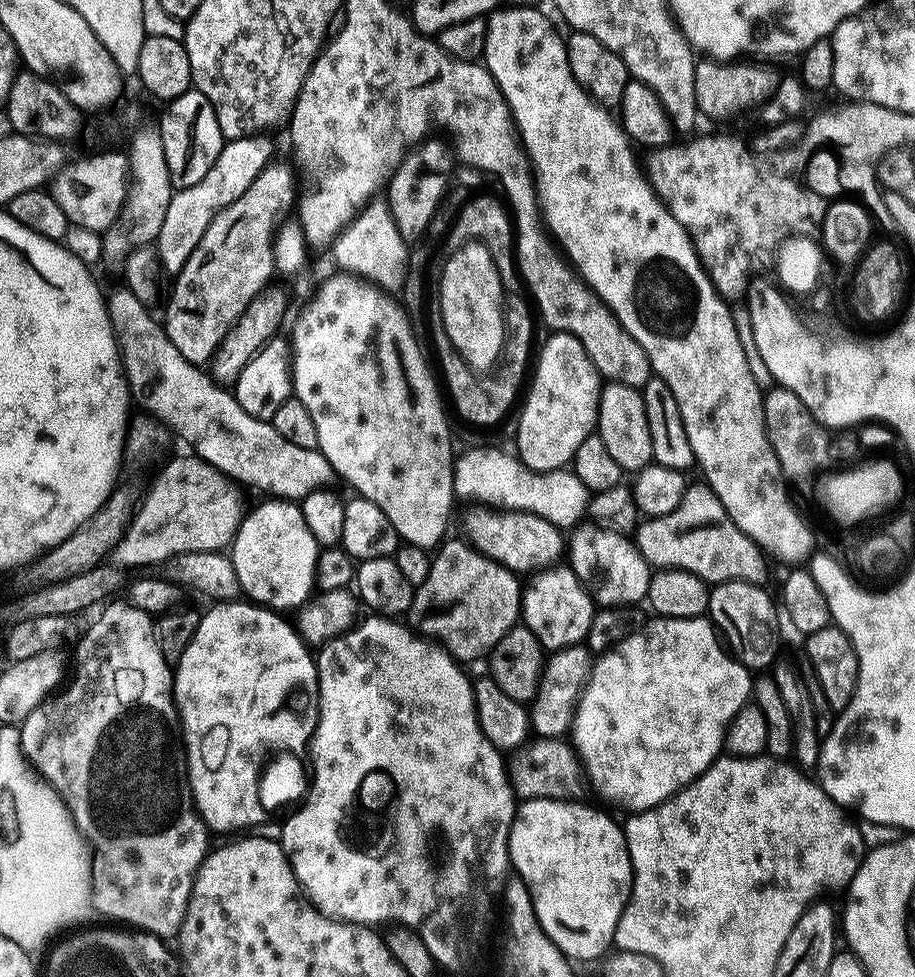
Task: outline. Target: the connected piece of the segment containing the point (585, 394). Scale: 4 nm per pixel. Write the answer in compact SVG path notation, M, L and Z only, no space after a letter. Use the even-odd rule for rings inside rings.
M556 332L544 344L544 349L540 352L540 357L535 357L534 368L536 364L536 373L532 376L532 385L527 385L526 395L523 397L524 409L520 412L520 421L516 424L516 449L515 455L518 457L524 467L529 468L532 472L554 472L563 469L565 466L571 465L574 454L578 450L578 446L582 446L582 442L586 442L588 436L596 432L596 419L598 418L598 410L600 409L600 389L602 387L602 377L592 365L592 359L586 354L586 350L582 346L582 342L578 342L578 338L574 338L568 332Z

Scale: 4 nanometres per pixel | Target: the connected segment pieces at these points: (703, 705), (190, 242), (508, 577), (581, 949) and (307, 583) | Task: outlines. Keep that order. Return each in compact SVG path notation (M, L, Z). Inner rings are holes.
M704 616L694 618L652 618L652 621L641 630L633 630L629 636L620 641L619 644L608 648L595 657L591 665L587 679L580 689L579 699L575 702L574 715L570 723L571 747L574 749L580 764L583 775L592 783L592 788L608 804L613 804L616 808L625 808L625 813L639 814L645 812L647 808L658 806L664 800L679 792L680 789L697 780L712 761L721 755L724 748L724 731L728 728L728 723L738 714L738 710L743 704L749 703L752 695L753 677L749 669L745 668L731 651L726 650L718 635L711 619Z
M262 134L244 136L241 140L229 140L218 154L214 166L206 170L202 182L194 182L194 186L173 191L167 207L166 219L162 223L161 232L154 241L154 252L160 255L158 264L169 274L175 274L186 266L186 258L194 254L194 246L202 242L202 234L210 226L212 219L226 206L238 202L246 190L258 178L258 174L269 167L272 156L272 144Z
M463 539L452 540L439 545L438 551L432 556L430 574L426 582L415 585L412 593L413 605L432 604L431 639L439 644L453 660L476 660L487 657L494 645L499 642L510 629L517 627L520 615L520 594L522 584L517 573L505 564L484 556L475 548L469 546Z
M523 801L508 828L508 858L528 888L534 914L554 946L569 961L599 961L613 947L616 927L628 905L632 863L623 827L596 808L572 803L576 802Z
M283 498L265 500L268 501L258 505L253 512L251 509L241 520L236 538L230 544L232 565L238 574L240 591L249 601L260 606L267 606L272 610L284 610L280 608L293 608L294 610L313 595L318 545L305 525L299 503L289 502Z

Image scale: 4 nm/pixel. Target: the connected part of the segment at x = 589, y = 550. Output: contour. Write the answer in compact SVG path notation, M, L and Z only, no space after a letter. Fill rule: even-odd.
M584 522L571 529L566 544L567 563L597 605L636 606L647 597L650 565L635 543L624 536L623 531L596 522Z

